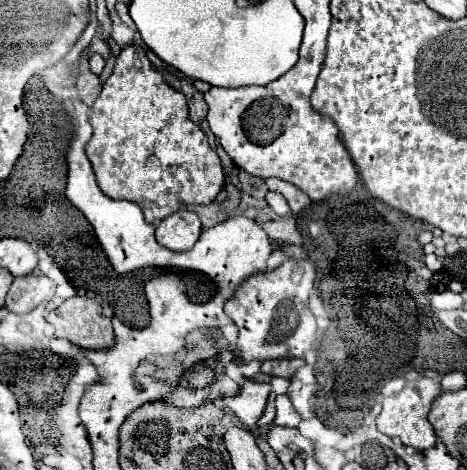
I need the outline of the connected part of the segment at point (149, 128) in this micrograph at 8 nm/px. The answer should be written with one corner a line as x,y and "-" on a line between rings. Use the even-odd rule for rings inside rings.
129,45
115,61
111,77
103,83
101,95
93,103
93,115
89,117
93,137
85,145
85,153
93,165
99,189
111,199
129,199
137,203
147,223
165,219
177,211
177,205
211,203
225,187
225,175
217,153
209,147
207,135
187,115
187,101
183,93
171,89
163,77
153,69
145,51
137,45

